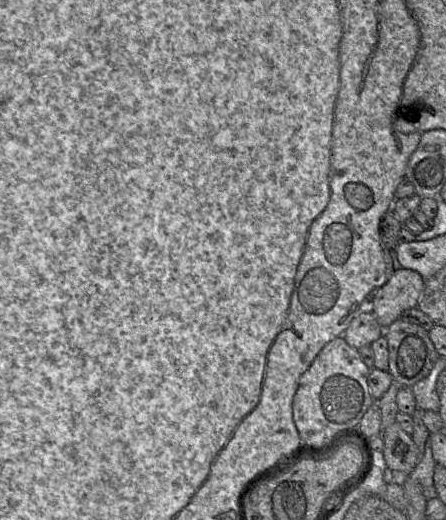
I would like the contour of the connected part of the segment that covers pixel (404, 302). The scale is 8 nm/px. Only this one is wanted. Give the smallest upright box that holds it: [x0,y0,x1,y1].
[370,270,425,329]

